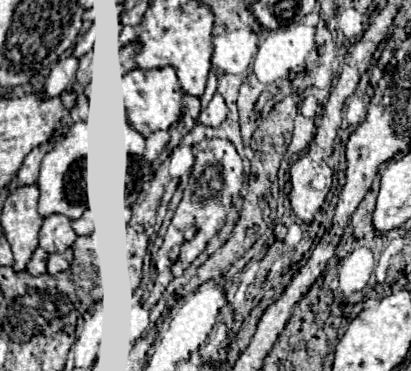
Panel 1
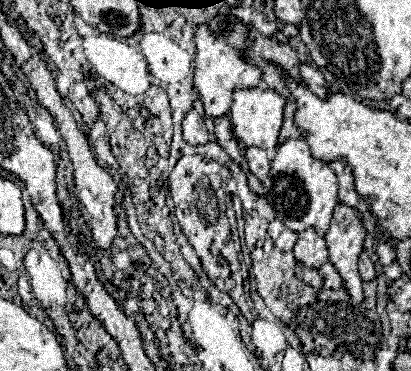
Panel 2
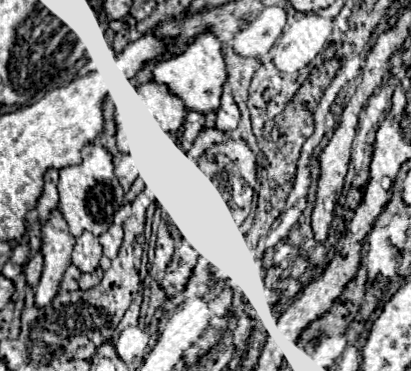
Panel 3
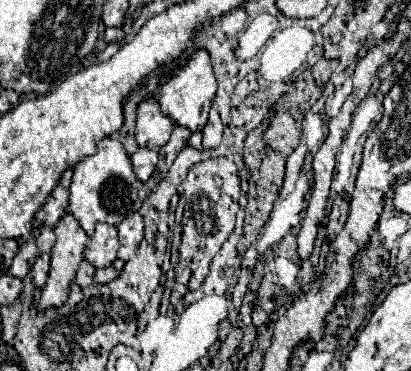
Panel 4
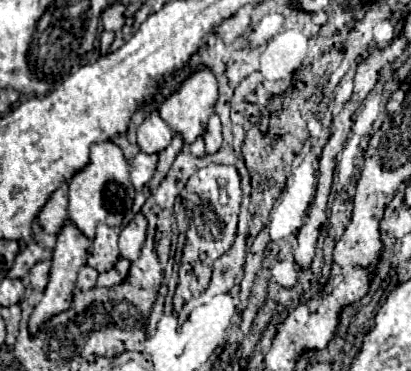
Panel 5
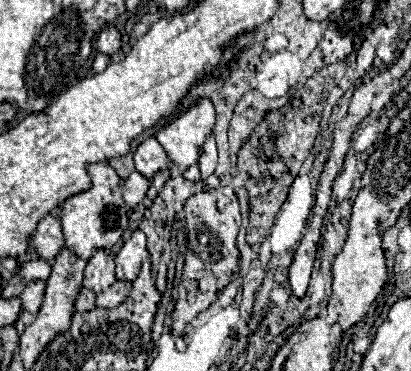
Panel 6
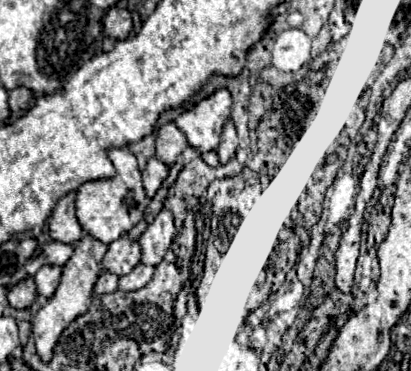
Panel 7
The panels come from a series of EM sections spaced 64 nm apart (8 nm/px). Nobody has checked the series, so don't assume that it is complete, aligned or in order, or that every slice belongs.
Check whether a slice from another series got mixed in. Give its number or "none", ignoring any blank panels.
none

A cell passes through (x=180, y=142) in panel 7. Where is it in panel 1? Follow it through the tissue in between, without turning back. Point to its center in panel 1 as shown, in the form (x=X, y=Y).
(x=151, y=98)

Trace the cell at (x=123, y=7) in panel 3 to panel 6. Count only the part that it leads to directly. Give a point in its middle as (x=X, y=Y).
(x=109, y=41)

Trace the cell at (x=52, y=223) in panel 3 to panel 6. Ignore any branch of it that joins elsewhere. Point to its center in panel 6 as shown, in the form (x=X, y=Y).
(x=55, y=319)

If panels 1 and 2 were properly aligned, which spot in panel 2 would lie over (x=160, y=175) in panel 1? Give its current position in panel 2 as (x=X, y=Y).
(x=249, y=187)

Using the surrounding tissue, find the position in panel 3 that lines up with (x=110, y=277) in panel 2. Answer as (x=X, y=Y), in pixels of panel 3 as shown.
(x=313, y=256)

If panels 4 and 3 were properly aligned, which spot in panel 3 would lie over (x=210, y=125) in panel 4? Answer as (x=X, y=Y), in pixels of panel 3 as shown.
(x=225, y=115)

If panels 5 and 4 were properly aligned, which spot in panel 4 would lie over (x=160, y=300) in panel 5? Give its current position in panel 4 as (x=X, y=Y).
(x=160, y=300)

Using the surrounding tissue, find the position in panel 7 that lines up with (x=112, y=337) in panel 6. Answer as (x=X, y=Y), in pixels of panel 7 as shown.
(x=130, y=315)

